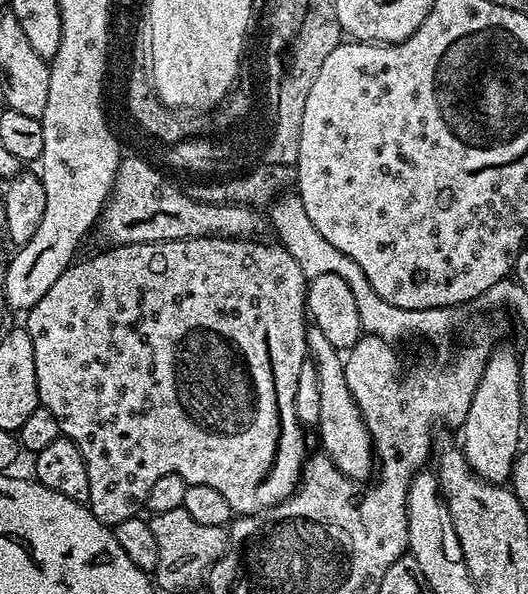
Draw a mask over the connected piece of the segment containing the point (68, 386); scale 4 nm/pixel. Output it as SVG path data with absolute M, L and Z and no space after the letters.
M204 235L199 239L173 239L163 243L123 243L109 248L111 251L102 251L99 255L94 255L91 259L75 261L70 264L70 268L60 277L56 277L52 289L36 301L36 305L25 312L24 326L28 337L32 337L32 353L36 357L36 385L38 386L38 401L41 406L56 417L59 432L65 438L70 439L80 449L84 457L84 465L88 469L88 493L90 502L88 504L90 512L94 514L101 523L113 528L120 521L128 521L128 517L138 515L143 510L148 489L152 489L152 484L162 475L178 475L187 485L208 485L212 489L218 490L227 499L228 505L234 510L235 516L256 515L260 511L266 511L269 505L266 504L266 467L268 465L284 465L284 461L304 461L304 457L292 455L292 421L280 421L280 375L270 375L268 373L268 363L266 363L266 347L264 347L264 323L260 321L260 307L262 303L272 303L274 295L288 295L292 293L290 289L284 289L288 285L280 283L298 283L300 287L300 277L306 277L300 273L300 265L296 265L296 260L292 258L292 253L288 253L277 242L274 241L255 241L253 239L221 239L219 235Z

